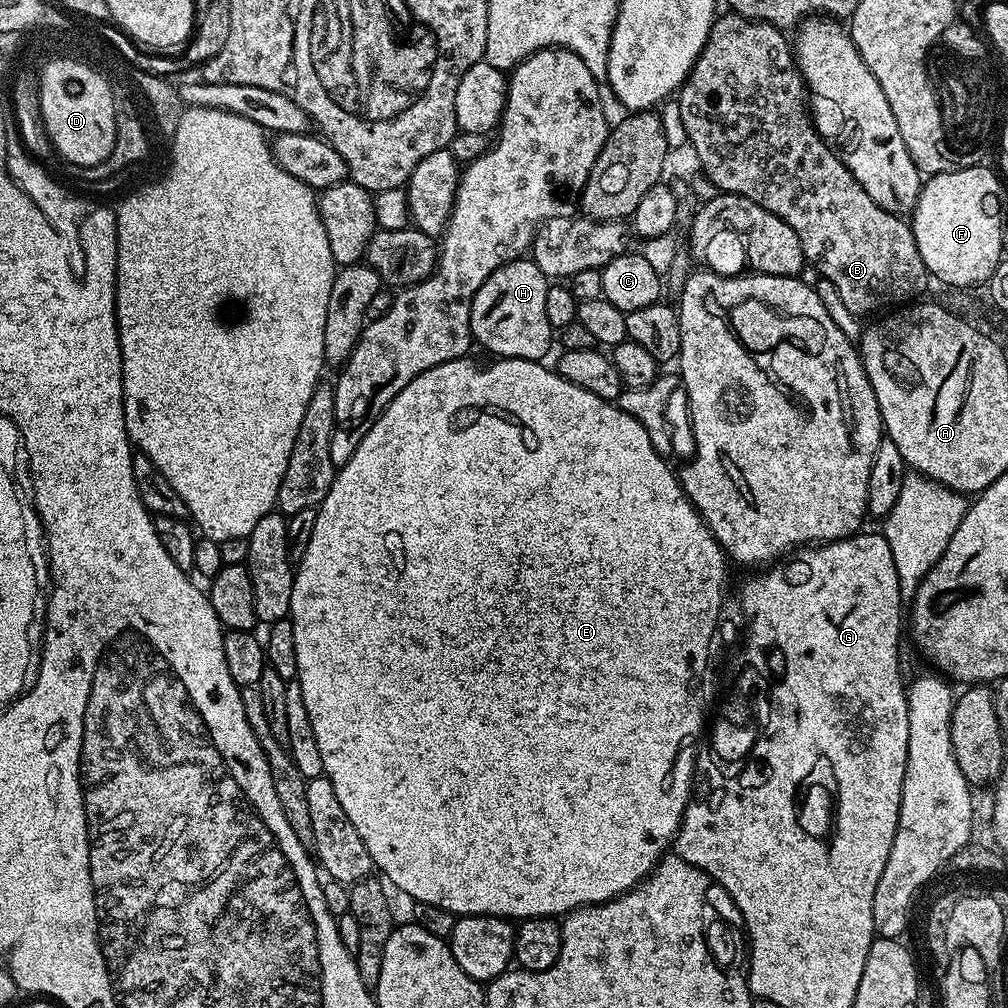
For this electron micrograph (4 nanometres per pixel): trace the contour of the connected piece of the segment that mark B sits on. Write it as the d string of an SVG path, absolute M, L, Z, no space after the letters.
M729 11L727 15L717 15L716 19L712 21L710 34L678 93L682 125L685 126L685 132L688 135L688 143L692 144L694 150L698 152L703 175L708 175L709 182L721 193L729 196L745 196L750 198L750 202L758 202L758 206L770 210L770 214L778 214L778 218L782 218L786 222L786 226L790 226L790 230L794 230L794 234L798 234L798 242L802 242L805 261L817 266L823 279L834 282L834 290L838 290L838 295L841 296L842 303L850 309L850 314L867 318L871 312L876 312L879 308L888 310L893 306L904 306L923 297L920 295L927 290L930 277L926 262L922 262L922 254L918 254L911 223L897 213L882 210L882 206L878 206L878 202L874 202L874 198L870 198L870 194L866 194L866 190L862 190L862 186L854 178L854 174L850 174L847 166L836 157L836 153L816 133L810 119L809 109L806 107L806 85L800 79L800 69L796 66L794 48L789 37L787 40L784 37L787 35L781 29L775 28L773 24L767 24L761 20L751 20L745 16L739 16L737 12L733 11Z

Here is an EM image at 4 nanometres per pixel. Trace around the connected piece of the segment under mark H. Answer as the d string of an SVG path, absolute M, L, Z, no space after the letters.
M531 258L512 260L494 270L472 299L470 322L475 343L489 348L496 358L543 361L552 340L554 344L554 329L546 318L546 290L549 287L549 278Z

